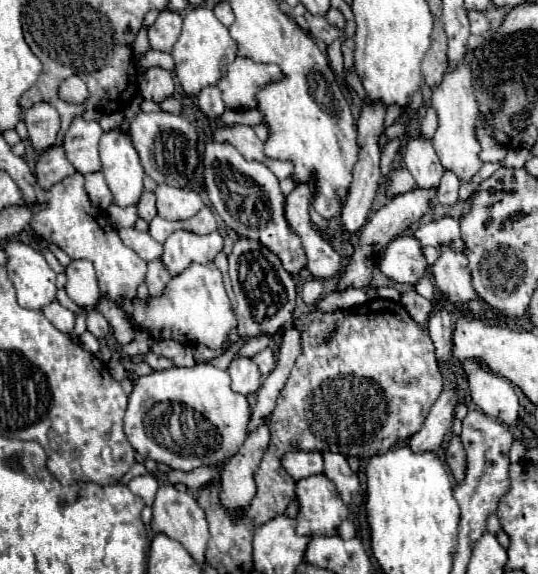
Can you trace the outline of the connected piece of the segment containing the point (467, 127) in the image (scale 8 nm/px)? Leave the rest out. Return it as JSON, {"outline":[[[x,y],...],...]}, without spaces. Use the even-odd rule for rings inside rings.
{"outline":[[[471,48],[467,52],[465,64],[445,72],[443,82],[433,90],[433,102],[431,102],[431,106],[435,108],[437,118],[439,118],[437,132],[431,138],[433,148],[435,148],[441,164],[447,166],[449,170],[453,170],[459,176],[461,182],[471,182],[471,178],[483,166],[483,162],[479,158],[481,146],[479,146],[479,140],[477,140],[477,134],[475,134],[475,122],[477,122],[479,108],[477,108],[477,100],[475,100],[475,94],[473,94],[469,62],[471,62]]]}

